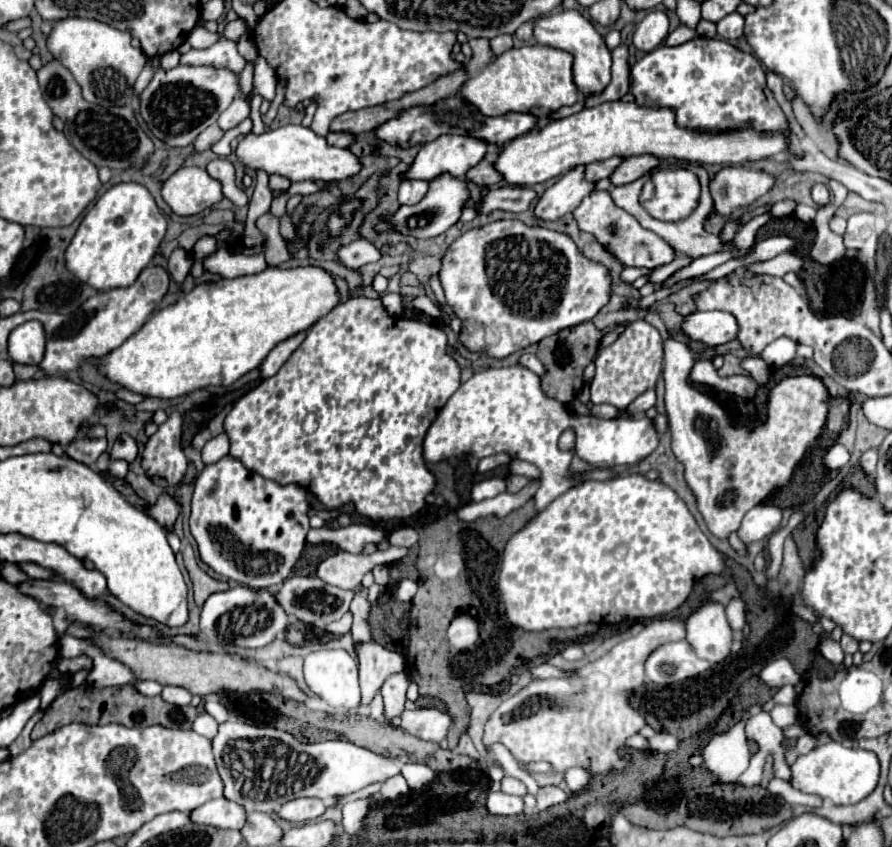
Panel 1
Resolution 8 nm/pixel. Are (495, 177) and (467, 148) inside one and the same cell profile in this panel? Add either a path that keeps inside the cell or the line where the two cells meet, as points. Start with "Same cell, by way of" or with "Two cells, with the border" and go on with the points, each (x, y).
Two cells, with the border (465, 177), (471, 167), (475, 167), (475, 165), (479, 164), (479, 161), (483, 160), (483, 157), (490, 151), (490, 146)

